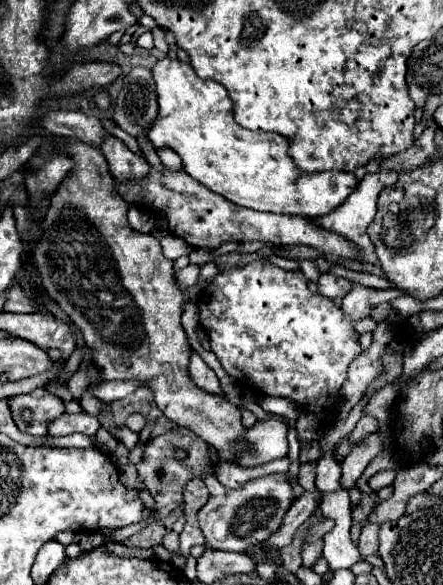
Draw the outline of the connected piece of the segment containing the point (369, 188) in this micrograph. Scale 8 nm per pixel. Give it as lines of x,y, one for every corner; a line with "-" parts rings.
377,171
377,173
373,173
373,175
365,175
365,179
359,183
359,187
349,195
349,199
341,205
341,207
337,207
337,211
333,211
333,213
329,213
329,215
323,215
323,217
317,217
317,219
313,219
315,221
315,225
319,225
321,229
325,229
325,231
331,231
331,233
337,233
337,235
341,235
341,237
345,237
349,243
353,243
355,247
357,247
357,261
359,263
371,263
371,265
379,265
379,259
377,259
377,255
375,255
375,247
373,247
373,243
371,243
371,239
369,239
369,235
367,235
367,225
373,221
373,217
375,217
375,207
377,207
377,197
379,197
379,193
385,189
385,187
389,187
389,185
393,185
397,181
397,173
393,173
393,171

